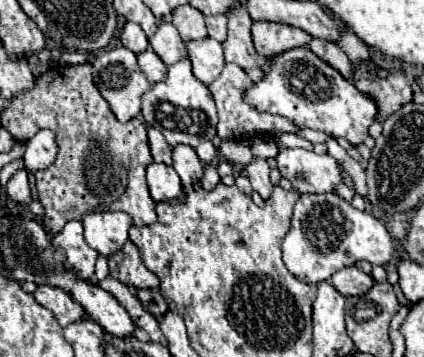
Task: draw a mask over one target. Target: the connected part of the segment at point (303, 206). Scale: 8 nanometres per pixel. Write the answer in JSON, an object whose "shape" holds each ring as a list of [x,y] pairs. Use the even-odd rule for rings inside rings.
{"shape":[[[335,193],[301,195],[295,205],[291,229],[283,239],[285,267],[303,283],[329,281],[331,275],[343,267],[365,259],[373,265],[387,265],[393,257],[395,245],[387,227],[367,211],[351,207]]]}

